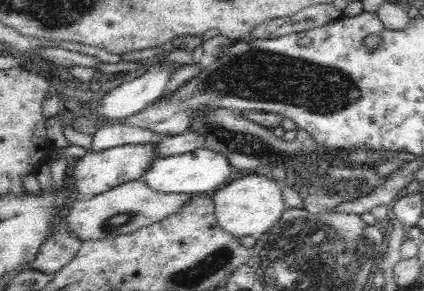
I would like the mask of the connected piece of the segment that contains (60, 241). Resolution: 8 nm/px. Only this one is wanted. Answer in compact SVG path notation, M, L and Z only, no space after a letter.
M63 222L55 227L56 234L40 247L39 256L31 262L32 270L52 275L78 254L84 240L70 233Z

